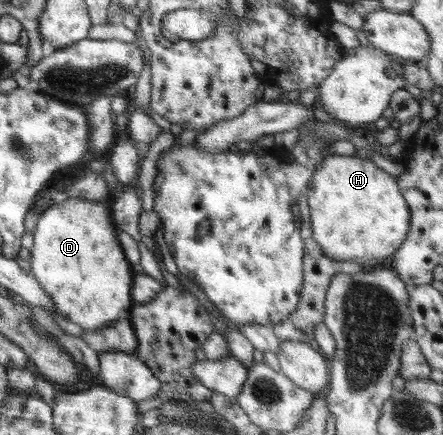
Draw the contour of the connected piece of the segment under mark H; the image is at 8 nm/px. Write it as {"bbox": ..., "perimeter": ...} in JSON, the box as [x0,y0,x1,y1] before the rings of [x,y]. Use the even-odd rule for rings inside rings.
{"bbox":[306,154,410,270],"perimeter":[[[328,154],[318,165],[306,199],[313,239],[323,252],[337,261],[358,261],[370,270],[389,258],[405,241],[410,212],[395,177],[370,159],[359,155]]]}

